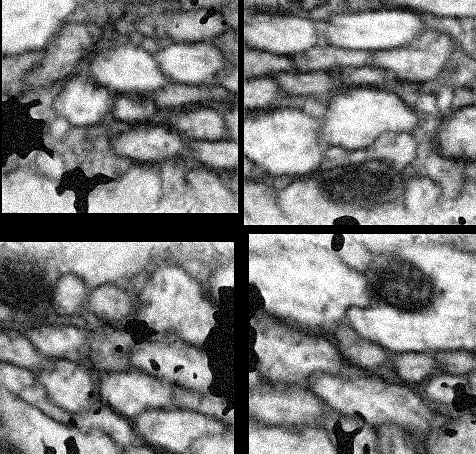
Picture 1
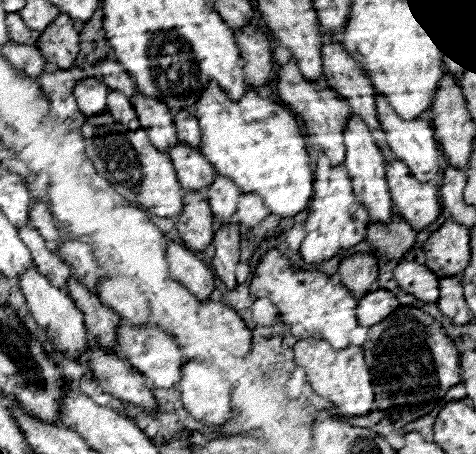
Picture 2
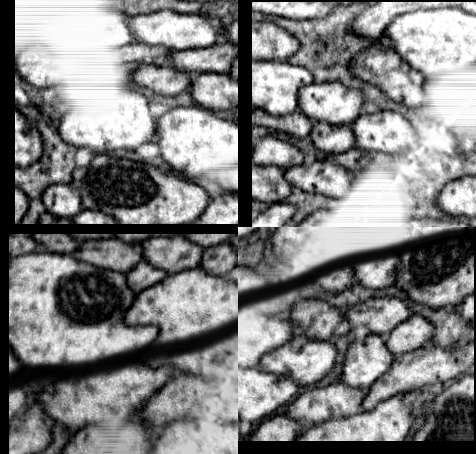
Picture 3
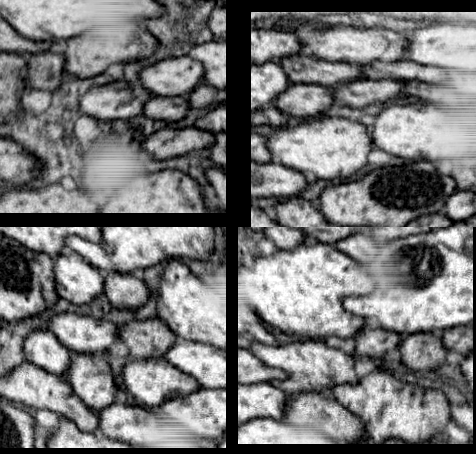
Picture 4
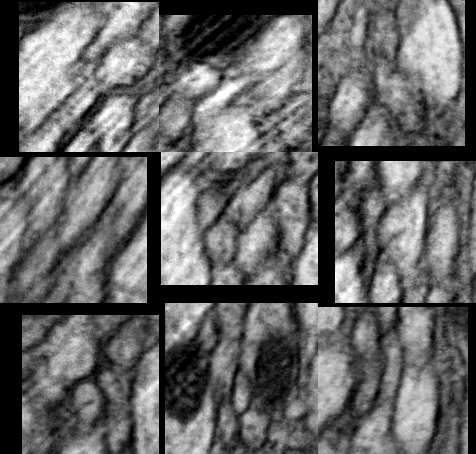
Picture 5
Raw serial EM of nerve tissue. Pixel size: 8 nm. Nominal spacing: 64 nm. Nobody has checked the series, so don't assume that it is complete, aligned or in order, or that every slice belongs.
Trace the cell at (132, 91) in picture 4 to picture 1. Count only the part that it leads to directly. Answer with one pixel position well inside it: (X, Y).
(82, 103)

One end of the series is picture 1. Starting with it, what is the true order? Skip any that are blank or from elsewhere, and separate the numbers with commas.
1, 2, 5, 3, 4

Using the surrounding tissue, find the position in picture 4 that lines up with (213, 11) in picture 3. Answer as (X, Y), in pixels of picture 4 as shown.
(290, 22)

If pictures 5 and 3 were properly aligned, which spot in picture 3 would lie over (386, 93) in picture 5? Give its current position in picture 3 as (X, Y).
(403, 89)

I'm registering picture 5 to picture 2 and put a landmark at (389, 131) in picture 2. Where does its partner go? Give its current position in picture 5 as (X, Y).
(58, 193)

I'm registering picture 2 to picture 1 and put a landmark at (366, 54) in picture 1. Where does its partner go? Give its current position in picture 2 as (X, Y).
(28, 239)

